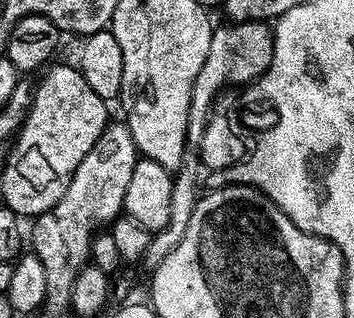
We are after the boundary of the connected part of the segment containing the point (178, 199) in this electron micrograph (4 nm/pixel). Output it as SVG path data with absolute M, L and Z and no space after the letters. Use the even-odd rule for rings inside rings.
M240 20L238 22L223 22L216 27L211 34L209 42L209 55L193 81L193 94L189 98L189 122L187 123L187 147L183 154L183 164L173 176L173 206L169 206L169 222L160 232L154 233L147 246L145 260L151 266L163 261L166 256L185 238L185 230L189 227L189 218L193 218L195 203L199 201L201 189L199 189L199 163L198 149L201 142L201 134L205 134L205 126L211 117L211 107L220 99L222 90L226 84L239 84L247 86L259 79L267 72L267 67L273 62L273 46L275 34L270 23L262 20Z

